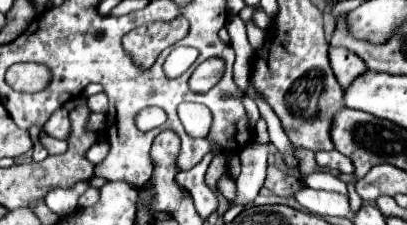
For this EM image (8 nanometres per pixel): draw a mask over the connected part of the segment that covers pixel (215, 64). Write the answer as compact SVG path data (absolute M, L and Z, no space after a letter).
M207 59L205 63L201 63L195 73L189 79L189 85L193 91L209 91L215 83L219 83L223 73L223 61L221 59Z

